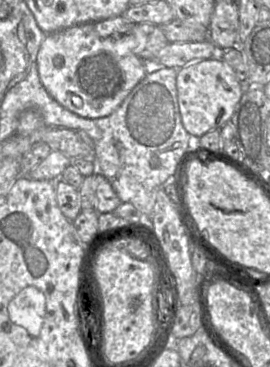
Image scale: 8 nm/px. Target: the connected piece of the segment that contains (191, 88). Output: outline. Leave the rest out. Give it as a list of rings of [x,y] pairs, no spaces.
[[[221,56],[195,61],[179,68],[176,89],[182,125],[195,137],[224,126],[243,94],[241,82]]]

